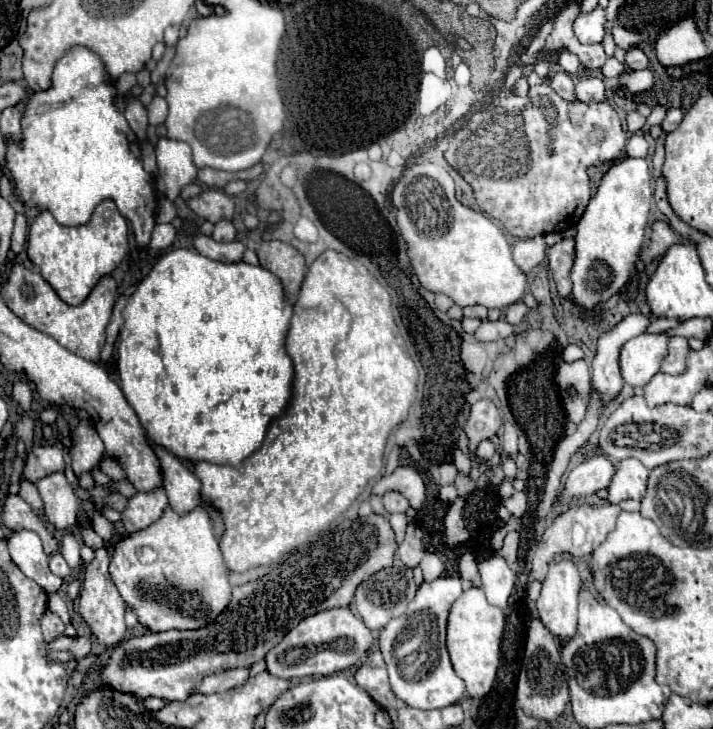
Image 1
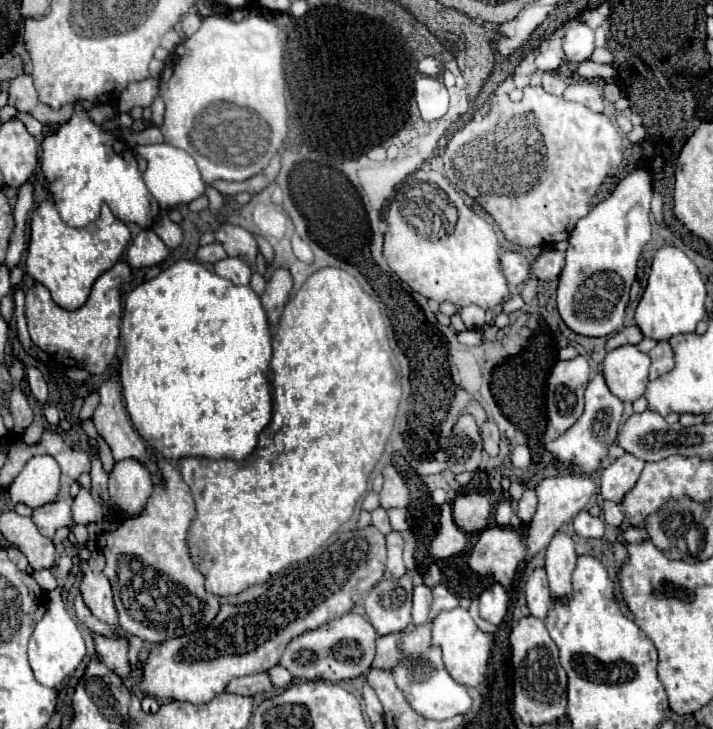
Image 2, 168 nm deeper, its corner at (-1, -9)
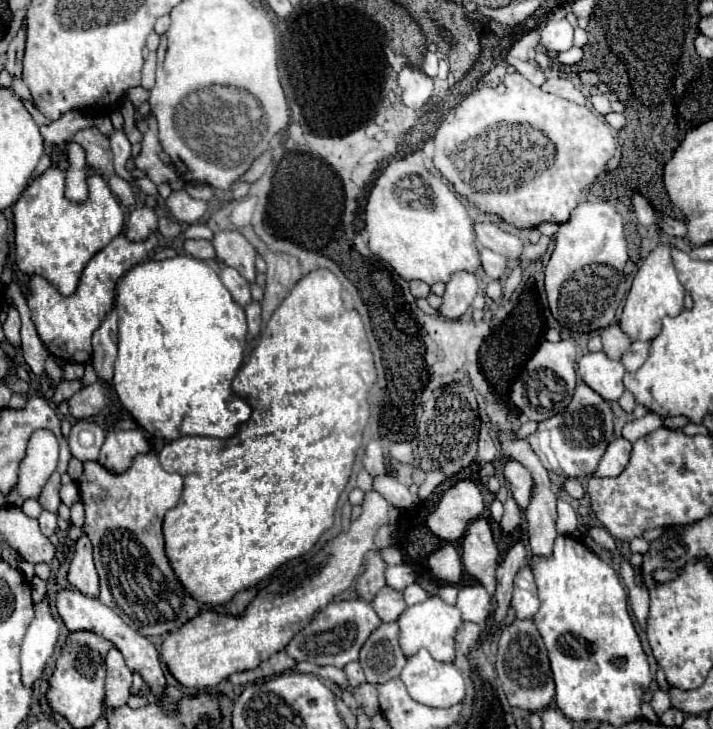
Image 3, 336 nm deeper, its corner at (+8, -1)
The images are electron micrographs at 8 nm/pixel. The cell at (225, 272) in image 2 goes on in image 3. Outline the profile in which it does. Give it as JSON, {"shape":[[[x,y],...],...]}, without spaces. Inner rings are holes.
{"shape":[[[222,265],[222,269],[220,269],[220,279],[222,279],[222,283],[226,285],[226,289],[232,293],[232,297],[234,297],[242,307],[246,307],[246,305],[250,303],[250,287],[248,287],[248,281],[246,281],[234,267]]]}

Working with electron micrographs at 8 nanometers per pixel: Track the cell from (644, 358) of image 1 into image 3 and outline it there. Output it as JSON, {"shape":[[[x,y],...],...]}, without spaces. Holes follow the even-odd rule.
{"shape":[[[604,351],[586,353],[578,361],[578,373],[582,379],[606,401],[616,401],[624,393],[626,369],[622,359],[612,359]]]}

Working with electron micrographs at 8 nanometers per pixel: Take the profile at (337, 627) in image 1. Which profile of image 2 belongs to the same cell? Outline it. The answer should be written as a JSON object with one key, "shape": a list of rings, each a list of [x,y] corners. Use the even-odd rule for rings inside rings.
{"shape":[[[345,613],[343,617],[331,621],[315,631],[307,631],[307,633],[295,637],[295,641],[291,641],[291,645],[287,645],[287,649],[281,657],[281,665],[285,669],[289,669],[297,679],[307,679],[307,681],[353,679],[353,677],[369,673],[373,657],[375,657],[375,639],[377,639],[377,633],[363,615]]]}

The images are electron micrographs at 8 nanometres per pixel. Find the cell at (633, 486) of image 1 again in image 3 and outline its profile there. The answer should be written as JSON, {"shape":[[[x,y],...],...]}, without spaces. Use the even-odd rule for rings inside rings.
{"shape":[[[614,439],[606,453],[602,455],[600,463],[598,463],[598,469],[594,471],[594,477],[618,477],[628,461],[630,461],[630,453],[632,453],[632,443],[626,441],[626,439]]]}

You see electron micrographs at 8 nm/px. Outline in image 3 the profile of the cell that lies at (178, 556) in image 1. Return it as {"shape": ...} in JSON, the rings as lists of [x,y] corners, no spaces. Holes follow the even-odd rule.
{"shape":[[[146,453],[138,455],[132,463],[132,467],[122,473],[114,475],[106,471],[100,463],[86,463],[84,473],[78,479],[82,503],[86,509],[86,523],[84,533],[90,537],[94,545],[94,563],[100,575],[100,595],[98,599],[110,607],[120,619],[132,627],[134,631],[152,637],[152,635],[166,635],[174,629],[180,629],[186,621],[196,617],[202,609],[202,605],[184,589],[184,585],[178,581],[166,549],[164,549],[164,533],[162,533],[162,519],[168,509],[178,505],[180,493],[182,493],[182,477],[178,473],[168,473],[162,469],[158,455]]]}

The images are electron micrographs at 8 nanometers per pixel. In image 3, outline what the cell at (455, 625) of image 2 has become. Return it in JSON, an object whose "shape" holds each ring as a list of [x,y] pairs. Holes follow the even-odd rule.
{"shape":[[[438,595],[428,597],[422,603],[416,603],[412,607],[408,607],[400,617],[400,647],[404,651],[404,655],[414,655],[418,649],[428,649],[430,655],[436,661],[442,663],[454,663],[456,659],[456,633],[462,629],[464,619],[462,613],[458,613],[458,609],[454,605],[444,603]]]}

